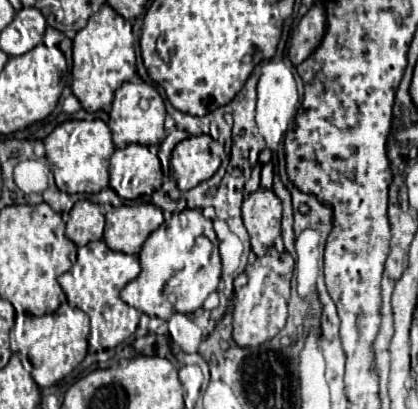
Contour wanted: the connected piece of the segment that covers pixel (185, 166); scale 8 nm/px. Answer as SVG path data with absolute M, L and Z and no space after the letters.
M207 134L181 140L171 154L170 168L179 190L195 188L209 180L221 166L223 145Z

